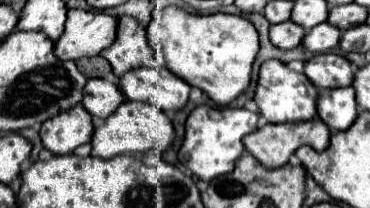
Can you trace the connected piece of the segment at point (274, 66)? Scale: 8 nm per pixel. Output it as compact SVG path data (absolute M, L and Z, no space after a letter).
M268 61L262 65L254 101L260 107L260 115L264 115L270 123L314 119L318 115L316 99L318 99L318 89L312 85L312 81L304 73L294 73L282 61Z

